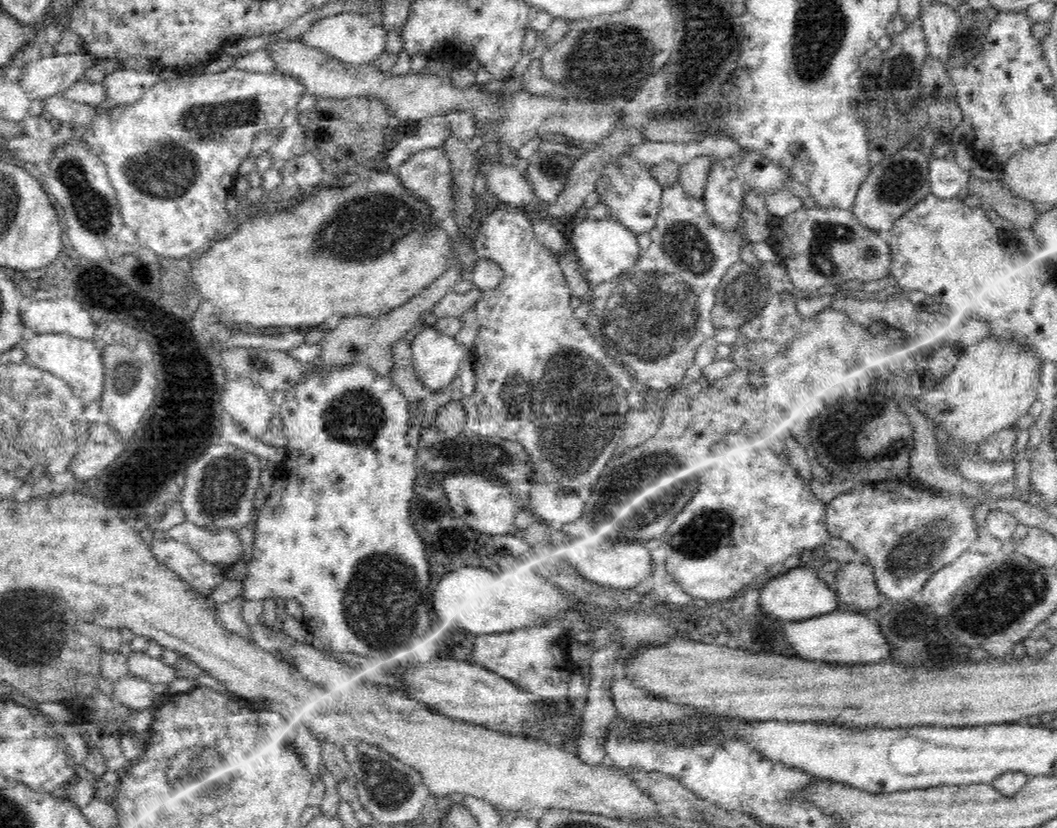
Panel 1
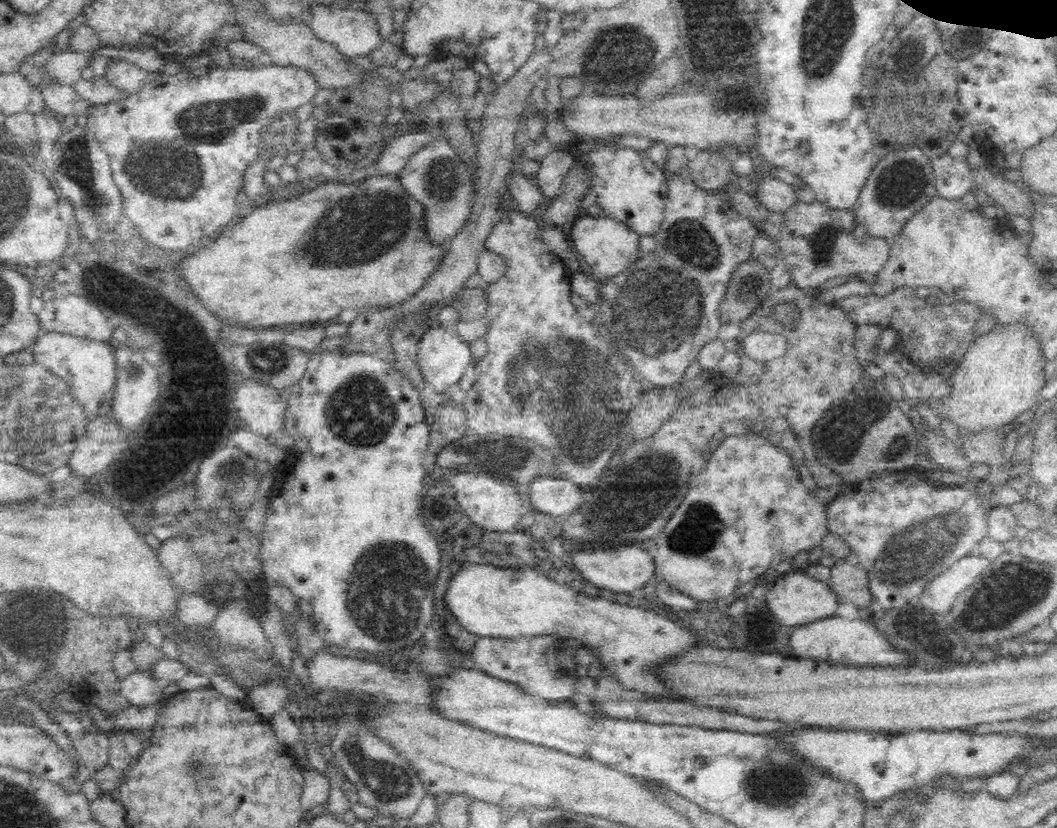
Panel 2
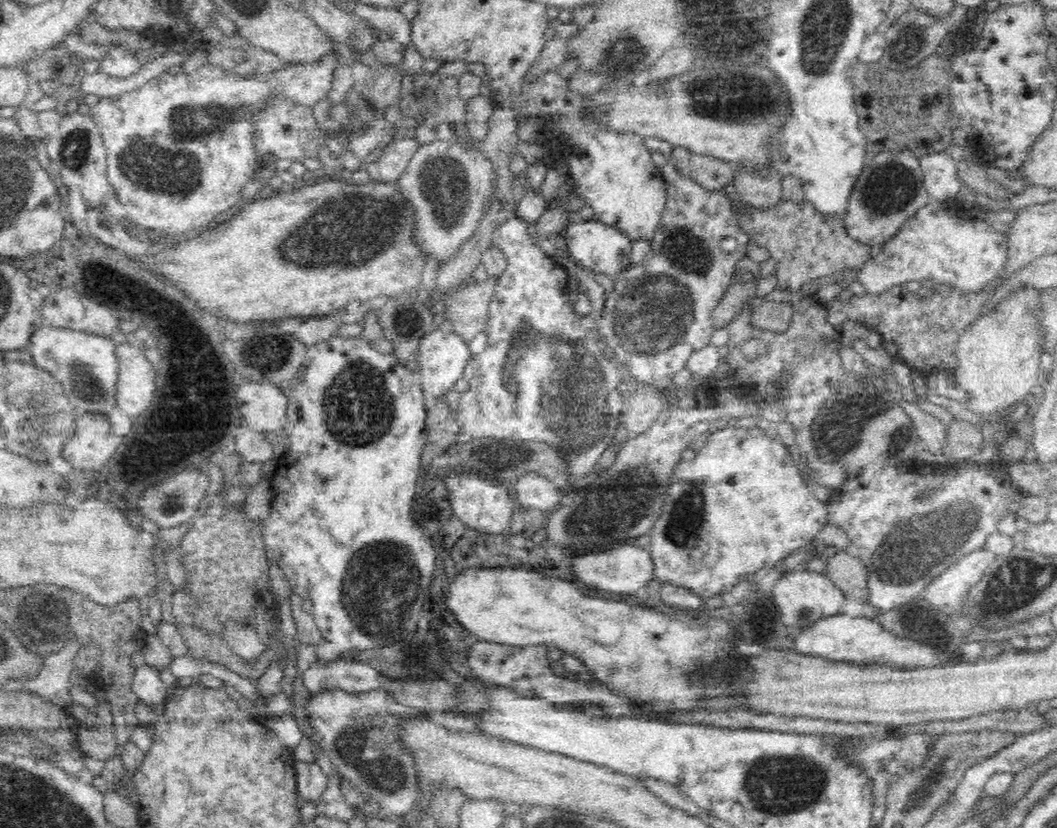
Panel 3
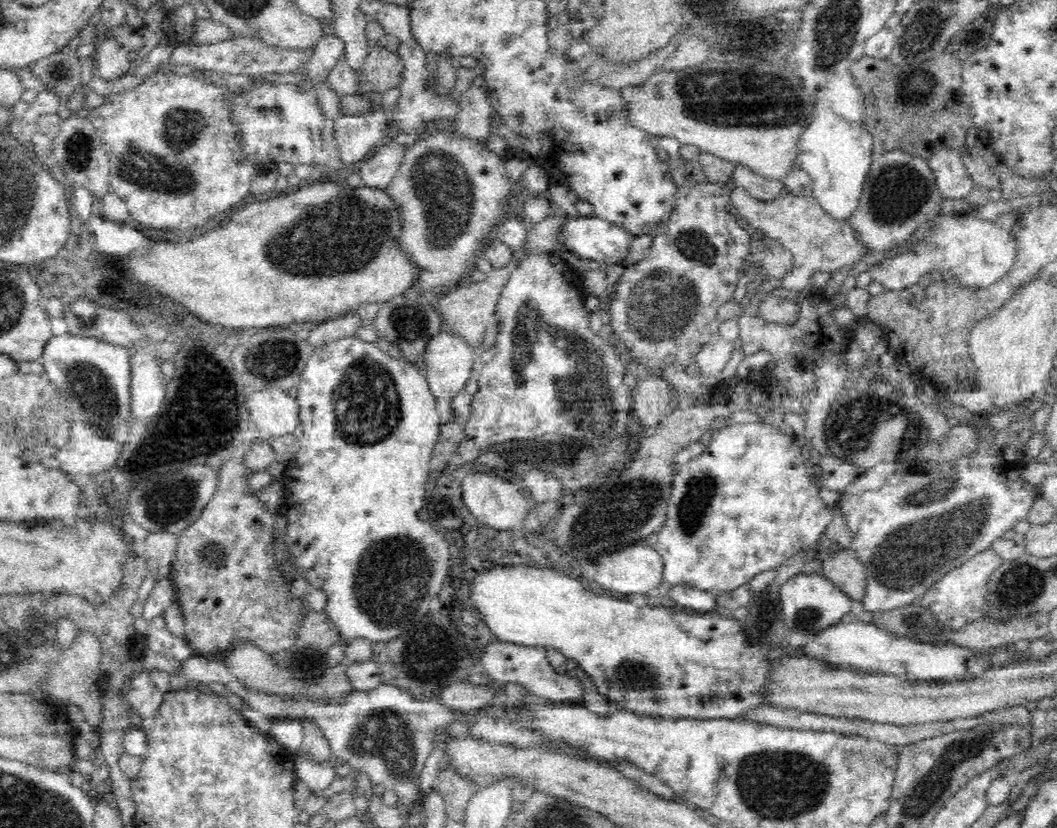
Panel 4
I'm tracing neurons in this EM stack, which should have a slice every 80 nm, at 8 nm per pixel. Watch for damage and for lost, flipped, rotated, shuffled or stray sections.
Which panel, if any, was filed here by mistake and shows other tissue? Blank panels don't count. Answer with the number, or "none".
none

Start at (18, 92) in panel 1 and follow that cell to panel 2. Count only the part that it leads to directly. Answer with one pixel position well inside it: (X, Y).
(10, 93)

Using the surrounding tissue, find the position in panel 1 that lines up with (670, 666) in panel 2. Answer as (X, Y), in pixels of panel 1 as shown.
(674, 663)

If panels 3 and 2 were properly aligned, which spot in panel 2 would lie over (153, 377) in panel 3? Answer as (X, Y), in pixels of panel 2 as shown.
(159, 384)

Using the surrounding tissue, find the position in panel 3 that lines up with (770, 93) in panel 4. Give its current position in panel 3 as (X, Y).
(765, 92)

